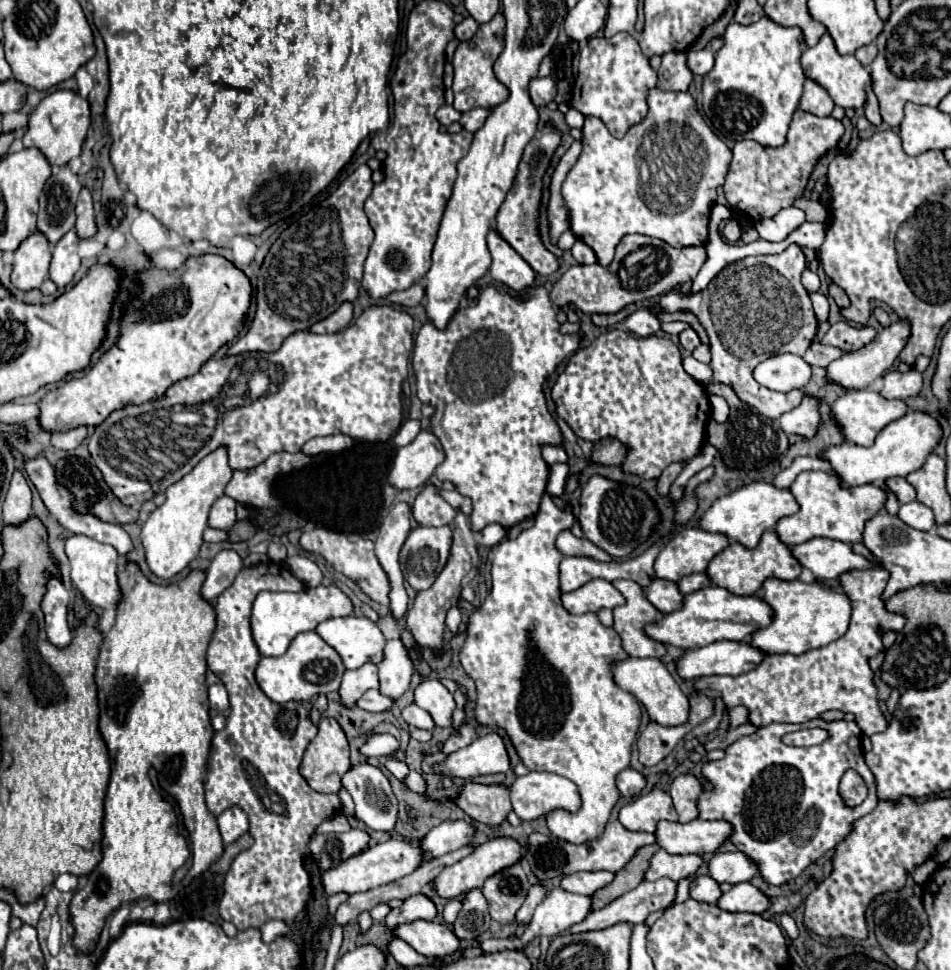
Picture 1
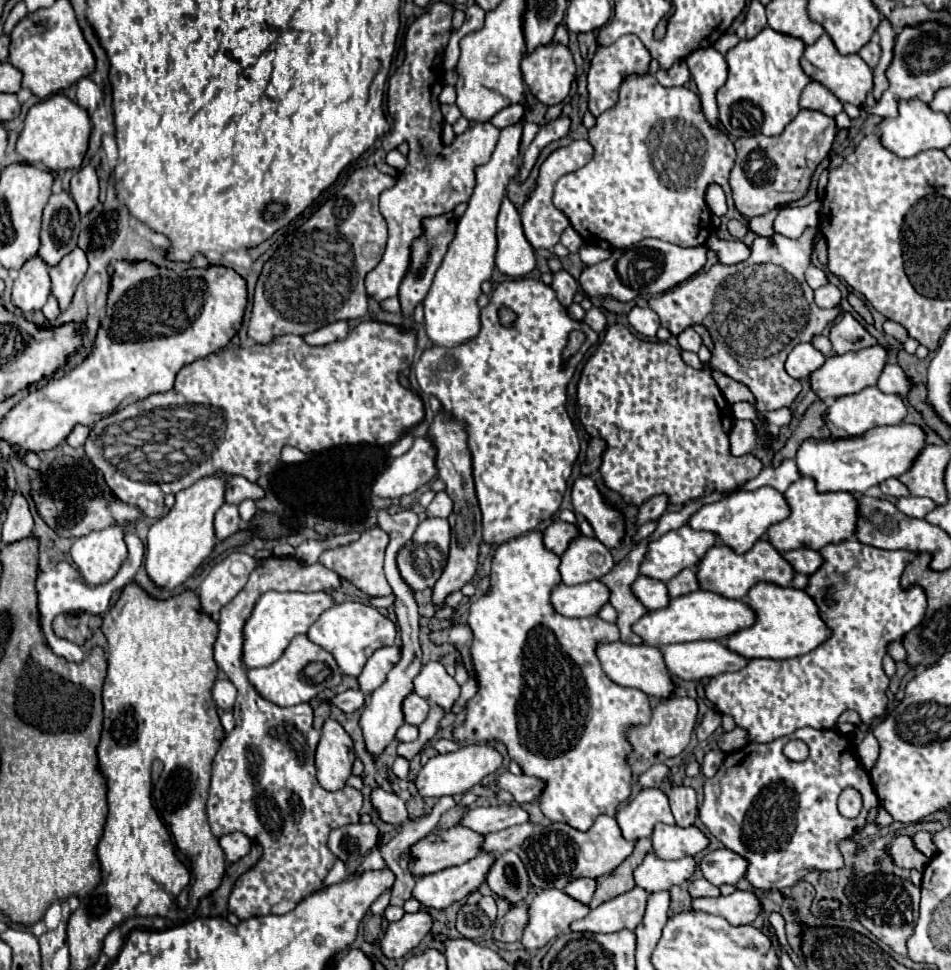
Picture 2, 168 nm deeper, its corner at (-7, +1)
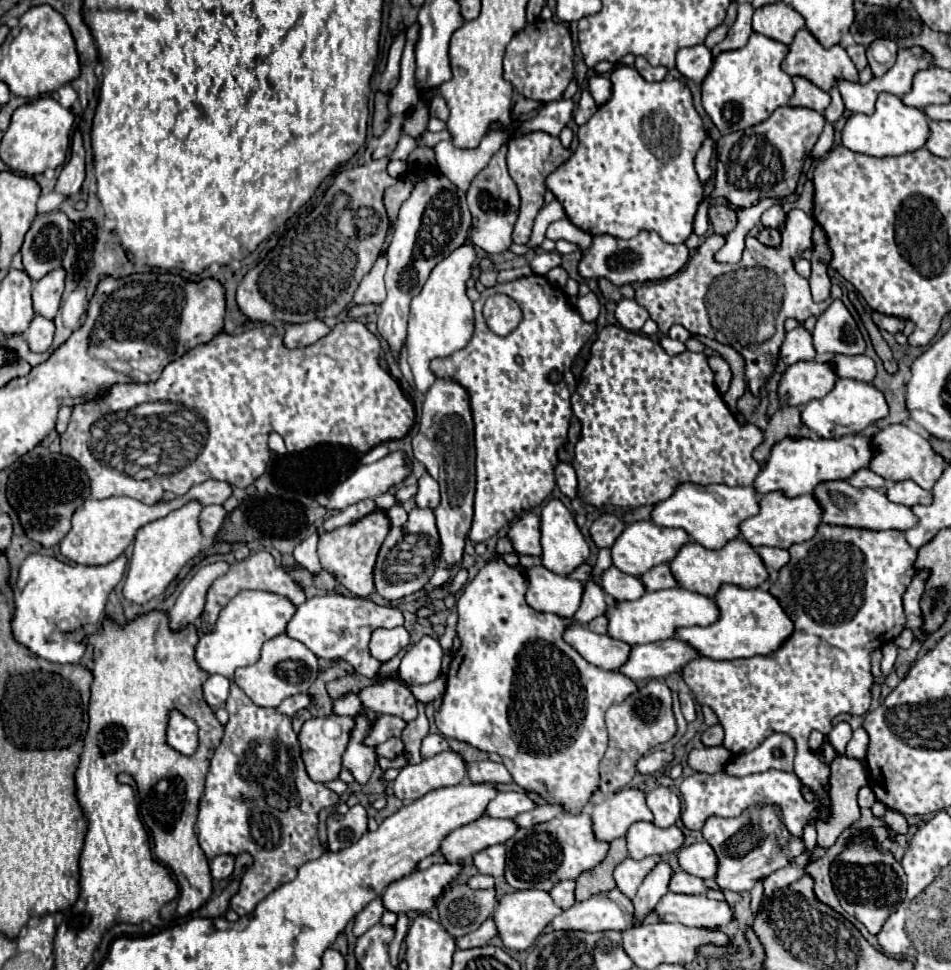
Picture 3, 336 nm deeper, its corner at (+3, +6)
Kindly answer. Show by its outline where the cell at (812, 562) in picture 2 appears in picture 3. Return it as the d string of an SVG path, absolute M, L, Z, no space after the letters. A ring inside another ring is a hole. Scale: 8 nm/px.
M757 547L755 551L757 551L757 555L761 557L761 561L767 567L781 569L783 565L789 563L789 551L785 551L785 549L777 549L777 547Z

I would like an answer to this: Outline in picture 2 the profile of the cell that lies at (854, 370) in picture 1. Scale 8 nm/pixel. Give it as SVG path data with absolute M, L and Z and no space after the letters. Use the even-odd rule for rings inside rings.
M875 344L871 348L863 348L859 352L847 352L841 356L829 356L825 360L825 364L813 372L811 378L811 388L817 392L817 396L821 400L827 398L839 398L839 396L847 396L847 394L855 394L861 392L863 388L875 386L879 380L879 372L883 372L885 364L889 360L889 350L881 344Z

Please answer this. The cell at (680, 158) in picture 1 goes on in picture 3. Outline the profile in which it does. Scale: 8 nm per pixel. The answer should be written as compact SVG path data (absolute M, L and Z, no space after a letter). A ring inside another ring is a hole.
M625 65L613 69L609 79L613 83L611 99L603 103L585 125L579 125L579 147L545 183L565 207L569 221L589 235L607 233L619 239L631 239L643 229L653 229L665 243L685 243L693 233L693 219L705 191L693 161L707 137L707 129L695 111L693 95L689 87L677 79L649 83L635 67Z

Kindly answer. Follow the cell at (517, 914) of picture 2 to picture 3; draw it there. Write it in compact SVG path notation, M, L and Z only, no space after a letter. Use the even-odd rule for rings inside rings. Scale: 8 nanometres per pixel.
M487 919L487 921L485 921L477 931L473 931L473 933L469 933L469 935L465 935L465 937L457 939L457 947L461 947L461 949L483 947L483 945L487 945L487 943L489 943L489 939L491 939L491 937L495 937L495 935L497 935L495 923L493 923L493 919Z

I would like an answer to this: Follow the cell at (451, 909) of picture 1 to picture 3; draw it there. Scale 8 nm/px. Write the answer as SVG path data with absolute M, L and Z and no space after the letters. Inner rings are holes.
M479 873L479 875L469 879L469 887L473 887L473 889L489 889L493 885L495 885L495 877L491 877L491 875L481 875Z

